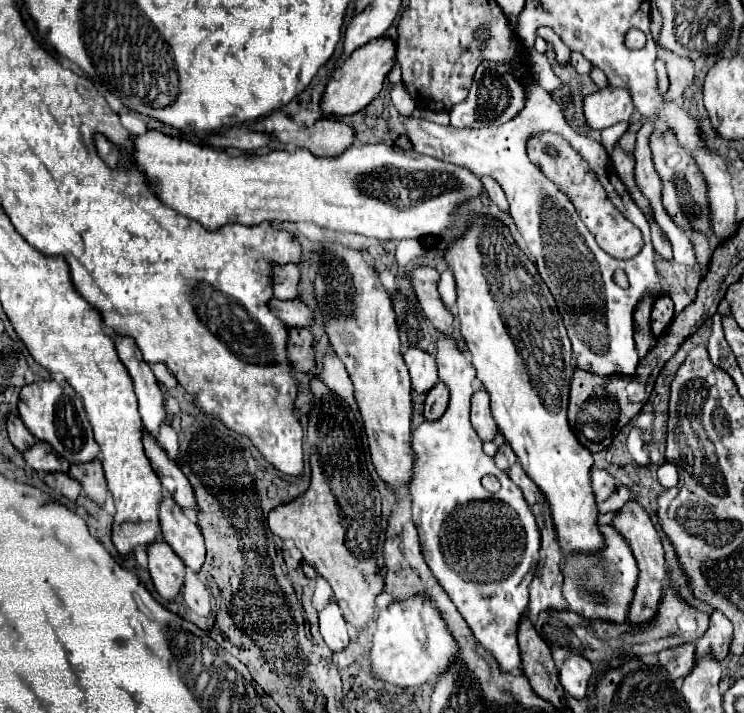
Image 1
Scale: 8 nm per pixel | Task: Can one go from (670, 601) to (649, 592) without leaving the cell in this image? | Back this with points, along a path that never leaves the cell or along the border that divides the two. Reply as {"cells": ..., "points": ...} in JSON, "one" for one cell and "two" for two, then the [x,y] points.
{"cells":"two","points":[[628,619],[632,625],[644,625],[646,621],[651,621],[653,619],[654,613],[657,613],[664,585],[669,580]]}

